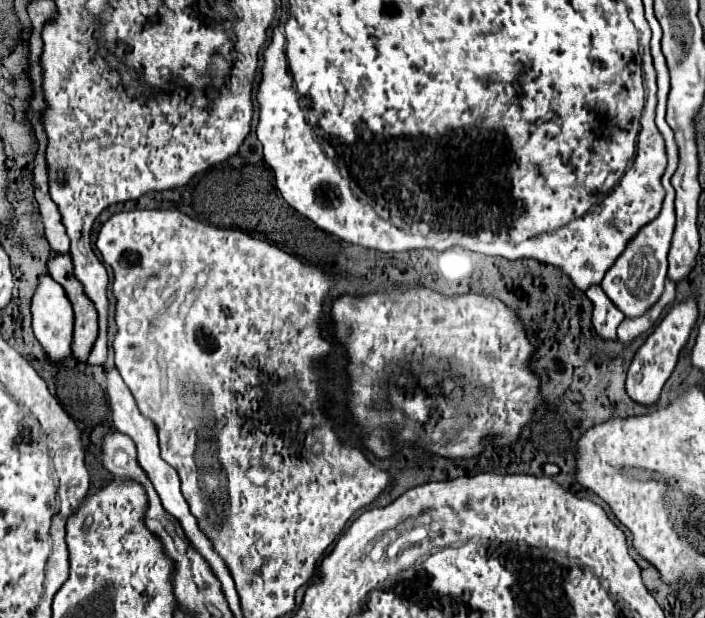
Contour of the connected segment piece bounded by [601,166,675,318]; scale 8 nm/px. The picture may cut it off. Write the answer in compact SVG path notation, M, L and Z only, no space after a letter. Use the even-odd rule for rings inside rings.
M667 166L663 174L663 186L667 190L663 210L661 214L649 222L625 248L625 252L617 258L617 262L607 270L601 288L609 296L609 300L627 316L627 318L639 318L645 314L645 310L651 310L657 298L663 294L665 278L667 278L667 252L671 246L673 230L675 230L675 190L671 186L671 176L675 172L675 166Z

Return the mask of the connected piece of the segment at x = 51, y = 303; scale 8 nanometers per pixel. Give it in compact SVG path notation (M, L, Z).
M43 276L31 304L31 314L33 314L33 332L39 344L43 346L45 356L51 362L61 362L71 354L71 340L73 340L73 308L71 302L65 294L65 290L51 278Z

